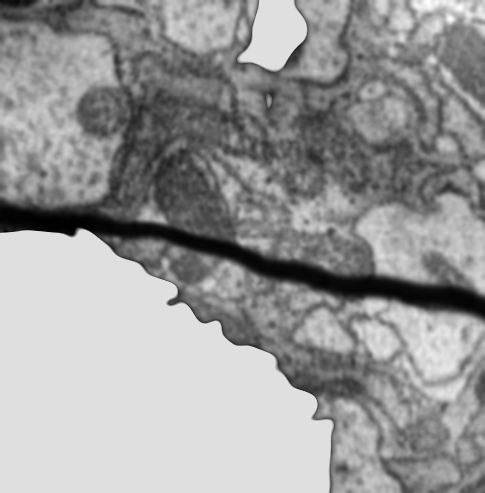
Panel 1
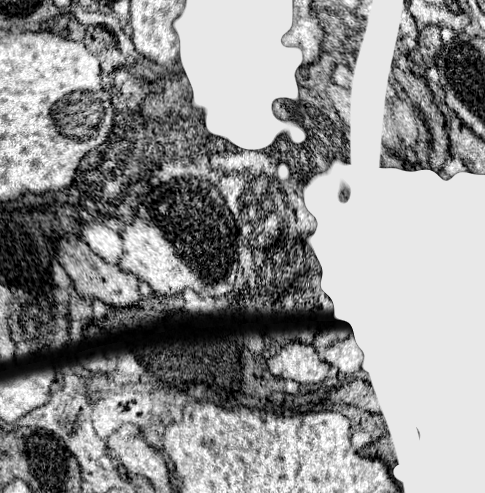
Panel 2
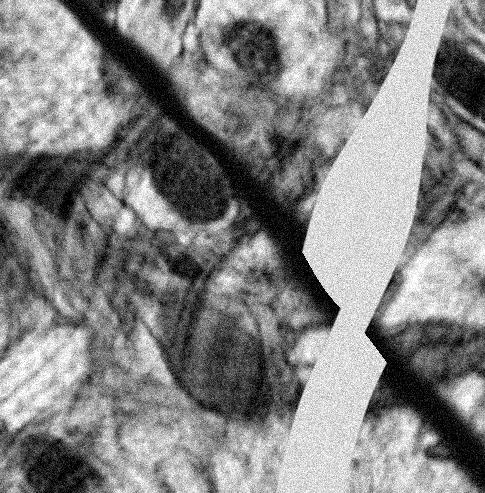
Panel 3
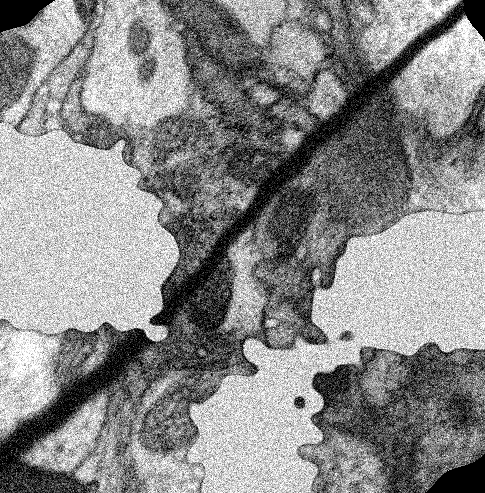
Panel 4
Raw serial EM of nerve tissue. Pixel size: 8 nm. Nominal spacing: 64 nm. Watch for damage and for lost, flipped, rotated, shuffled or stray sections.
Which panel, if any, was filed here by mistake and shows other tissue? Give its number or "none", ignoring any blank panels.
none

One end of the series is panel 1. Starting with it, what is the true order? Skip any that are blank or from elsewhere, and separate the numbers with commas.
1, 2, 3, 4

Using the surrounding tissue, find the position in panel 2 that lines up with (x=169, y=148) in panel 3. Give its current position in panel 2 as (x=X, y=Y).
(x=176, y=206)

